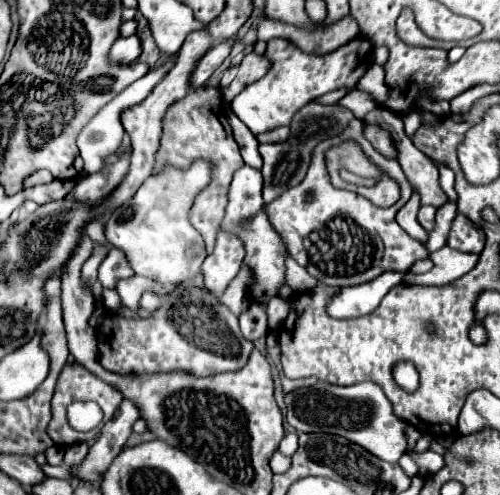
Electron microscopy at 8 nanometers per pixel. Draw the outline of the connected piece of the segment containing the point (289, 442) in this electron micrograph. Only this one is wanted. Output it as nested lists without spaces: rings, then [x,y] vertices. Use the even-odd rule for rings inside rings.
[[[291,432],[291,434],[287,434],[283,440],[281,440],[281,444],[279,444],[279,450],[281,452],[285,452],[285,454],[293,454],[295,450],[297,450],[297,434],[295,432]]]

